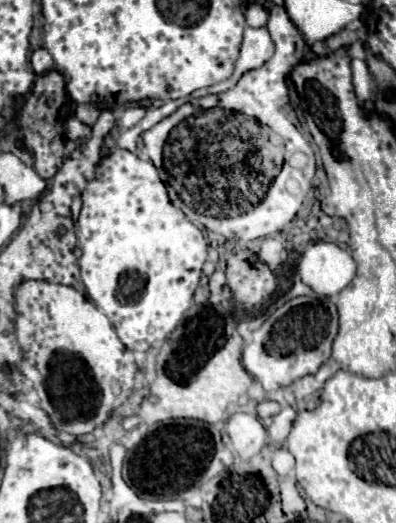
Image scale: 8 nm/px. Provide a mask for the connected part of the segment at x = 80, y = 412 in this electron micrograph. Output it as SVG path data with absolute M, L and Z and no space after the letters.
M28 280L16 288L16 312L16 338L24 352L22 374L34 384L40 406L50 416L54 428L72 436L82 436L108 422L114 410L132 394L134 376L138 372L134 354L120 342L108 316L78 290L44 280Z

